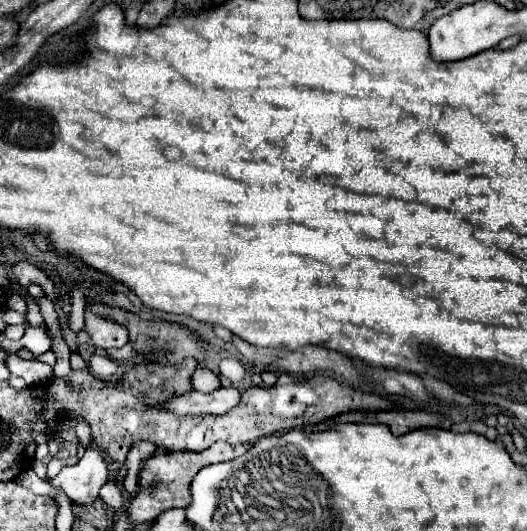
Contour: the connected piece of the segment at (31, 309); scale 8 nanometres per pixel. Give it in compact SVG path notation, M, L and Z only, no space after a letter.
M29 297L27 299L28 313L26 315L27 320L31 326L45 327L44 319L40 313L40 309L35 299Z

